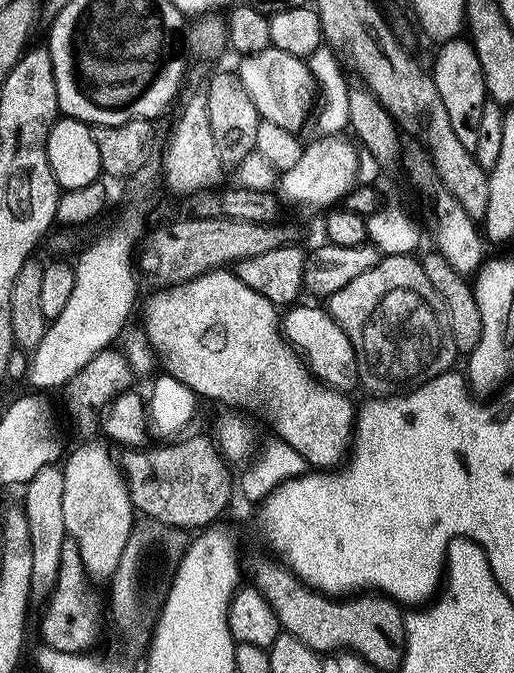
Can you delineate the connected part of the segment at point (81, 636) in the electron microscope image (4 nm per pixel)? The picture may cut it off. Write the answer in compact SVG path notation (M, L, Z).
M71 538L62 542L60 569L52 592L46 596L48 605L40 616L40 640L54 650L87 653L92 643L100 636L100 616L102 620L102 600L91 588L90 577L85 572L79 547Z

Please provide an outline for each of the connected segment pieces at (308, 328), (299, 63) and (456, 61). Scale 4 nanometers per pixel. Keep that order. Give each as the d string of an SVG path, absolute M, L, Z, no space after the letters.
M298 304L283 313L284 339L300 353L304 363L320 383L345 394L351 393L351 388L358 384L358 349L355 343L323 307L311 308L308 304Z
M274 47L258 50L243 57L239 63L240 81L242 86L246 86L246 94L250 94L250 102L254 102L261 120L269 120L276 126L284 127L287 132L299 133L299 128L310 120L308 87L313 87L314 81L307 63L299 56L285 54Z
M467 38L446 40L437 48L440 49L432 60L432 68L430 67L432 81L434 86L438 86L438 94L442 94L442 106L446 106L446 114L450 114L450 127L454 129L458 142L462 142L466 150L475 153L478 146L478 125L482 119L482 106L489 99L478 54L474 54L474 46Z

